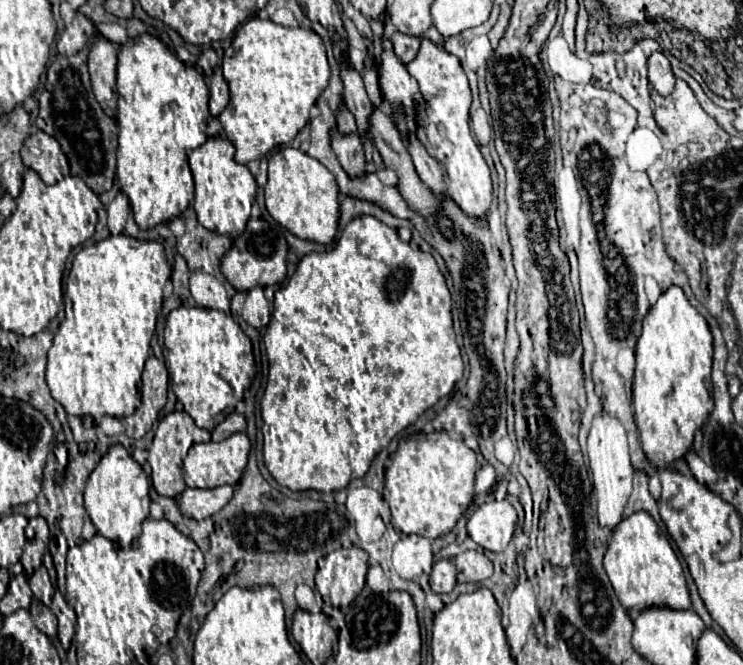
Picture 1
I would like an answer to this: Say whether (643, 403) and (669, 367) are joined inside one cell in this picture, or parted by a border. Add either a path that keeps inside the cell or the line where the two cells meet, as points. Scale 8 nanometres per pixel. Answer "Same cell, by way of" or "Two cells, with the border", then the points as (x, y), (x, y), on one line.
Same cell, by way of (662, 386)

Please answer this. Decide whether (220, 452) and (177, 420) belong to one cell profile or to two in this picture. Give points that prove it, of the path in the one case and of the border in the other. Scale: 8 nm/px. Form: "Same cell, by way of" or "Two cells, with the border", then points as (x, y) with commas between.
Two cells, with the border (187, 488), (183, 476), (184, 459), (186, 459), (186, 455), (188, 455), (192, 445), (208, 443), (211, 440)

